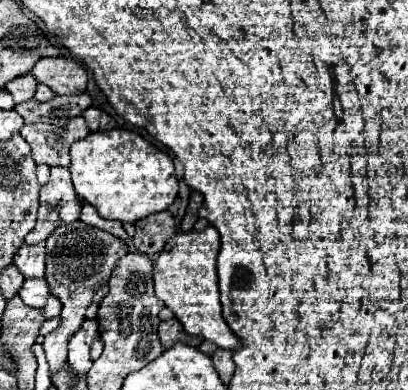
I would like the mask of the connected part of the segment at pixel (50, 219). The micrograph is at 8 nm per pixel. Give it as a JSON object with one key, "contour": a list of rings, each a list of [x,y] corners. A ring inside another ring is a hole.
{"contour":[[[51,168],[51,178],[39,192],[37,224],[25,236],[27,244],[45,242],[61,224],[73,224],[81,216],[81,200],[73,192],[69,168]]]}

